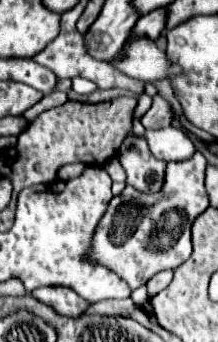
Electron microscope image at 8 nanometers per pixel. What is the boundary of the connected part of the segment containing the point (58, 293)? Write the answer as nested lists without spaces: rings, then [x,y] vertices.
[[[41,287],[41,289],[33,291],[33,295],[67,317],[81,315],[89,307],[89,303],[85,299],[81,299],[73,289],[65,289],[65,287]]]

